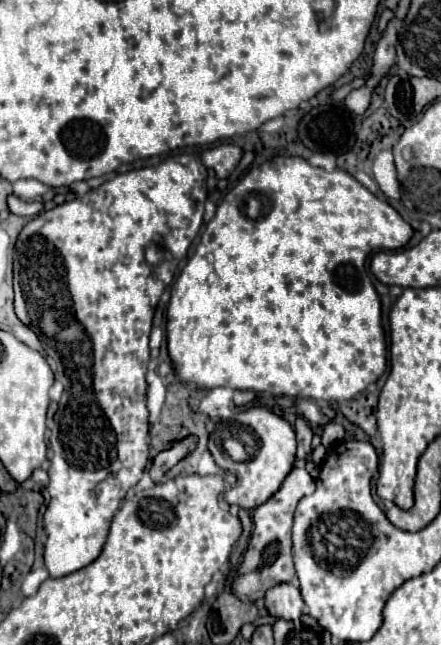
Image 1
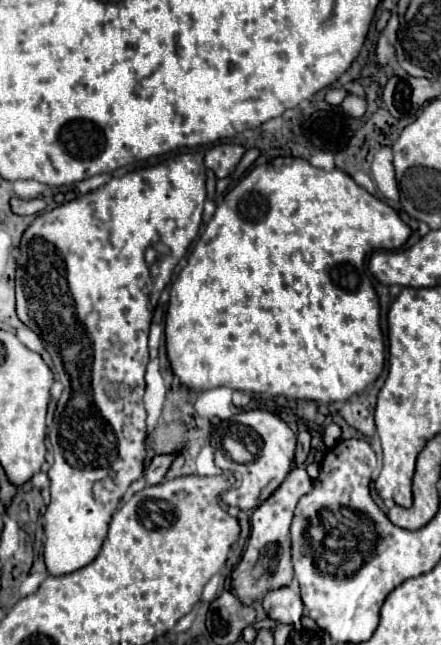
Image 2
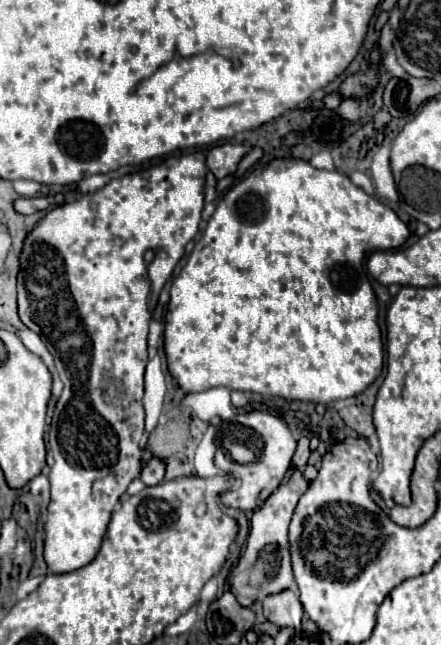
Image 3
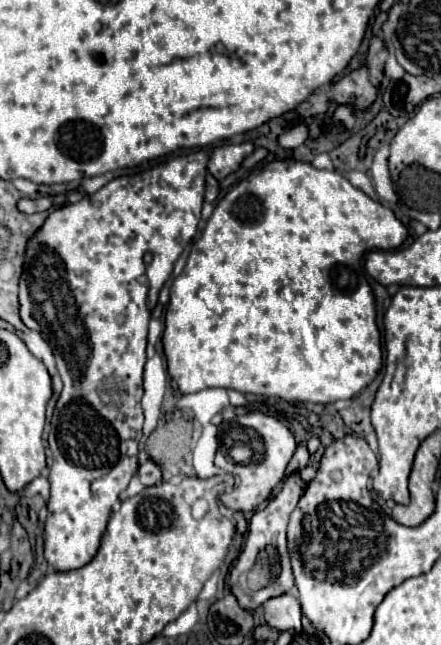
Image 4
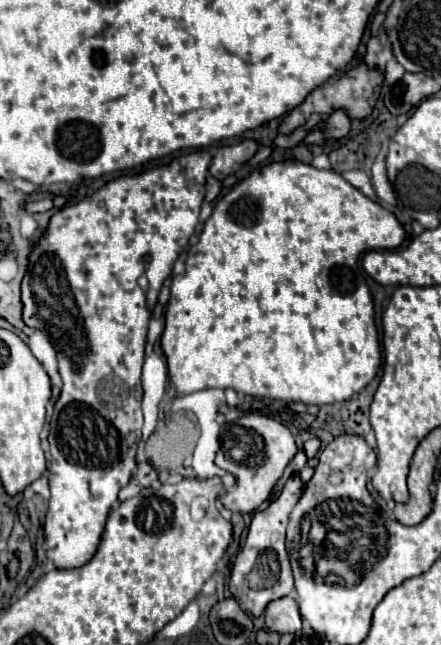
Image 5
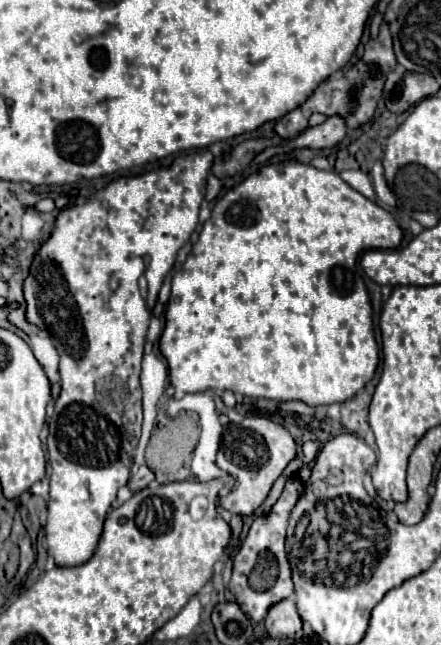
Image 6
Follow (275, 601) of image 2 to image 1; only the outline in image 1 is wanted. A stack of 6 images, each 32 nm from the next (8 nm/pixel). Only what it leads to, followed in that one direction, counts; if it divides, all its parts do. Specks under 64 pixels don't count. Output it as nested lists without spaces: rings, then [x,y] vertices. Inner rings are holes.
[[[278,584],[276,588],[270,588],[266,592],[264,606],[268,614],[280,620],[296,620],[298,616],[302,616],[304,600],[300,596],[300,590],[292,584]]]

